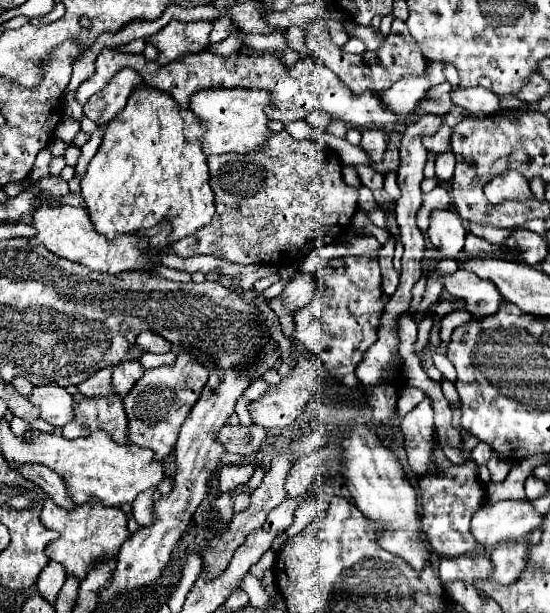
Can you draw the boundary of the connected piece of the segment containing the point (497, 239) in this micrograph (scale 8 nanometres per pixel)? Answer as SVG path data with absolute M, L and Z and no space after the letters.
M469 223L468 230L473 235L481 237L492 244L500 244L510 236L513 228L496 228L492 225Z

